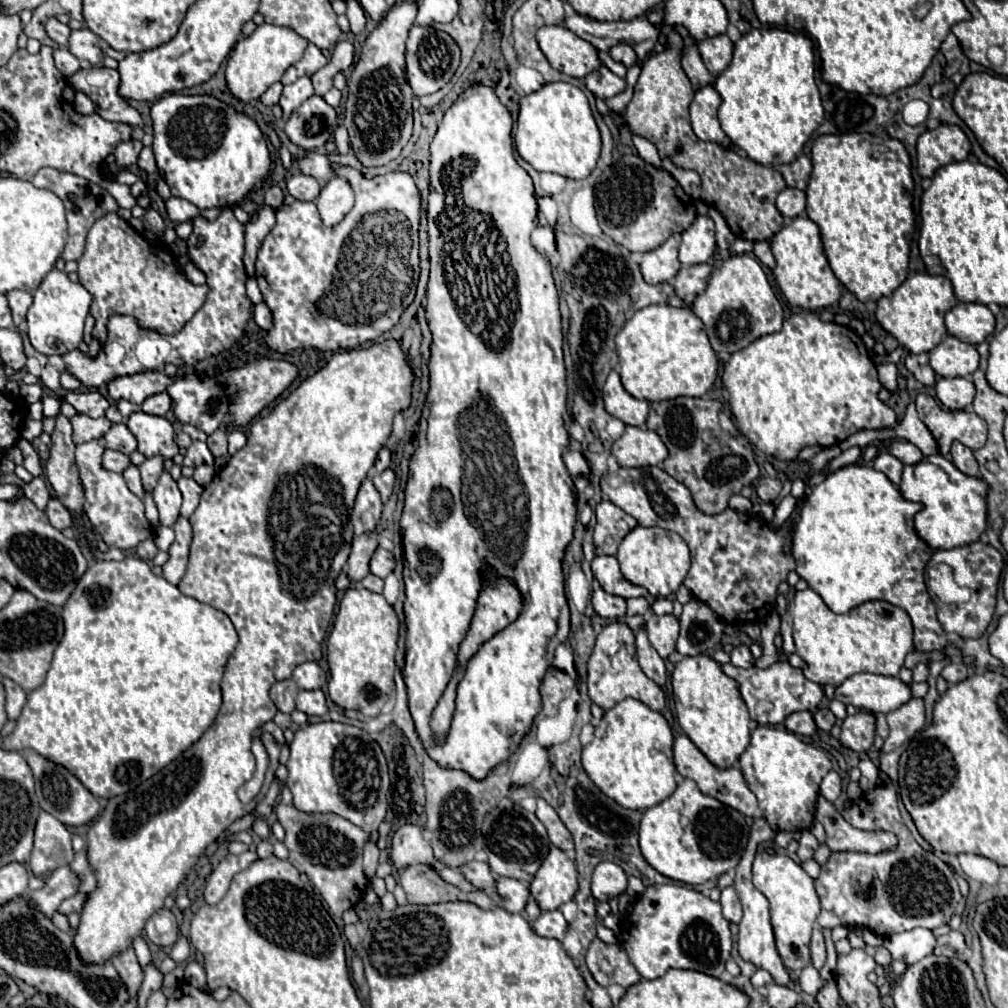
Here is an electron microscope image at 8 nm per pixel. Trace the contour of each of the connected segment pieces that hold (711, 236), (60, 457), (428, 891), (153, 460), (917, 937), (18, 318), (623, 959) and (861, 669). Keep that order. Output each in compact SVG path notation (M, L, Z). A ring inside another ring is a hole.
M699 215L689 229L683 231L683 243L679 247L681 265L707 263L715 251L715 225L709 217Z
M65 415L57 417L57 427L51 435L51 449L45 461L47 479L57 493L59 501L69 509L81 515L83 511L83 489L77 477L75 465L75 445L71 441L71 421Z
M411 865L401 871L401 887L405 889L407 901L417 905L431 905L443 901L469 901L481 909L491 909L491 899L485 891L461 891L459 887L443 881L437 871L429 865Z
M153 455L153 457L149 457L147 461L143 461L143 463L139 465L145 491L151 491L153 485L157 483L157 477L159 477L161 471L163 471L163 461L165 461L163 455Z
M917 927L911 931L889 935L883 945L889 949L893 961L905 961L907 965L913 965L933 953L935 935L929 929Z
M9 291L7 299L9 299L11 313L13 313L13 323L15 327L19 327L25 321L27 309L33 305L33 295L27 291Z
M593 939L585 959L593 979L603 987L621 985L627 989L641 981L641 975L631 965L627 953L621 949L619 943L609 945L603 943L601 939Z
M805 589L805 591L797 591L795 597L791 599L789 615L793 621L793 639L795 639L797 655L807 665L803 673L809 681L815 681L819 685L825 685L825 683L841 685L841 681L845 681L847 677L855 673L875 673L875 675L897 677L907 653L913 651L913 627L911 627L909 615L901 607L895 607L887 601L867 601L851 609L847 615L837 615L823 603L823 599L813 589Z

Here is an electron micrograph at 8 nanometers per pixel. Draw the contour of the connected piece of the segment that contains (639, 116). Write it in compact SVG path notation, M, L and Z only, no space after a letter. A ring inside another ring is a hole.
M671 33L669 43L669 49L651 55L641 67L635 93L625 111L625 121L631 133L651 141L657 147L661 159L671 159L675 167L699 173L703 201L723 213L735 237L747 241L769 241L773 233L785 223L775 207L777 195L787 187L781 173L771 167L757 165L751 159L739 157L735 151L723 147L721 143L701 141L693 133L687 111L693 97L693 87L689 85L689 79L685 77L679 63L683 41L677 33Z

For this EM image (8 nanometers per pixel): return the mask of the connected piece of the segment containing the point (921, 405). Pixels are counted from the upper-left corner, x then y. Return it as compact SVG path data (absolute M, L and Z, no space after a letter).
M917 395L919 419L933 433L939 453L949 455L951 443L959 441L969 449L979 449L987 441L987 423L975 411L945 411L931 395Z

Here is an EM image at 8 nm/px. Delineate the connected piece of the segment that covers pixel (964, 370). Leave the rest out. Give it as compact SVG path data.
M947 335L929 355L931 367L939 377L965 377L979 367L977 349L953 335Z

